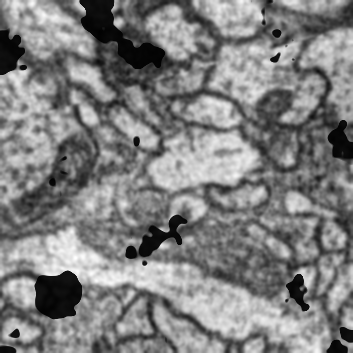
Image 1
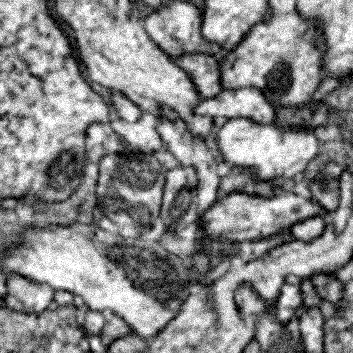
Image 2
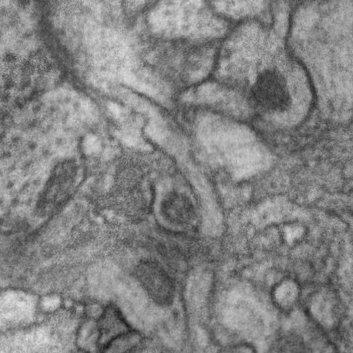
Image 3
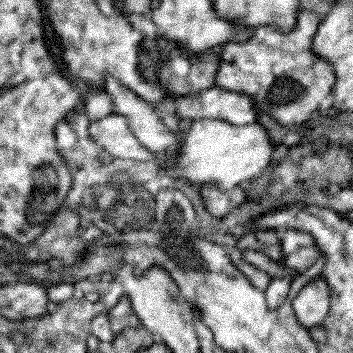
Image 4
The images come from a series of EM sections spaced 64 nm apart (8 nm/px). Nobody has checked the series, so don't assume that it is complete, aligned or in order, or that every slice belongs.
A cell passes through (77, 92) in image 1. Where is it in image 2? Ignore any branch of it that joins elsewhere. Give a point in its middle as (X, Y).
(126, 110)

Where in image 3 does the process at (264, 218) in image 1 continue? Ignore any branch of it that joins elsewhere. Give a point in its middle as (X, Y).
(271, 240)

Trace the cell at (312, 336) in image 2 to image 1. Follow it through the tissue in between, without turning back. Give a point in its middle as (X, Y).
(349, 274)

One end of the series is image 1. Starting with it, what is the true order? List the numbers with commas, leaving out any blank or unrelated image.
1, 4, 3, 2

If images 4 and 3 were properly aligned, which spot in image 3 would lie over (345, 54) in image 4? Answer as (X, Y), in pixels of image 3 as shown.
(317, 63)

